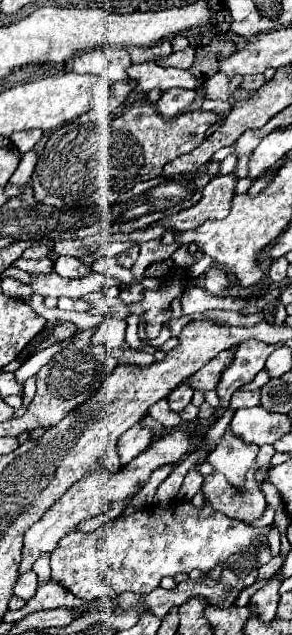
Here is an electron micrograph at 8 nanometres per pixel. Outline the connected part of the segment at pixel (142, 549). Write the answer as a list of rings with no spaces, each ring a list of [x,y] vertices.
[[[191,501],[169,507],[147,505],[131,515],[121,515],[91,533],[65,537],[51,555],[51,581],[85,601],[113,599],[125,591],[151,593],[167,575],[193,569],[209,575],[237,551],[245,551],[253,539],[265,537],[269,527],[257,529],[243,521],[217,513],[209,503],[197,509]]]

